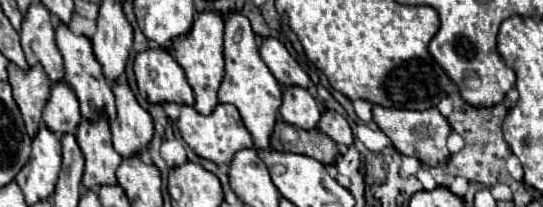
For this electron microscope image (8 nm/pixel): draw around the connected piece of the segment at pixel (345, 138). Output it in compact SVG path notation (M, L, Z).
M325 109L321 111L321 119L319 119L319 125L317 125L323 133L327 133L335 143L339 145L353 145L353 133L351 133L351 127L349 123L345 121L343 115L339 115L337 111L331 111L331 109Z

